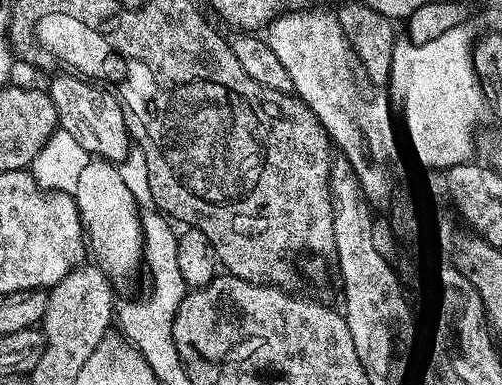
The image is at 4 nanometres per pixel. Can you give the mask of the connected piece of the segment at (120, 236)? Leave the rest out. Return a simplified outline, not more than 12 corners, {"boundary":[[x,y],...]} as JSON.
{"boundary":[[88,160],[73,190],[108,278],[144,264],[143,222],[118,164]]}

